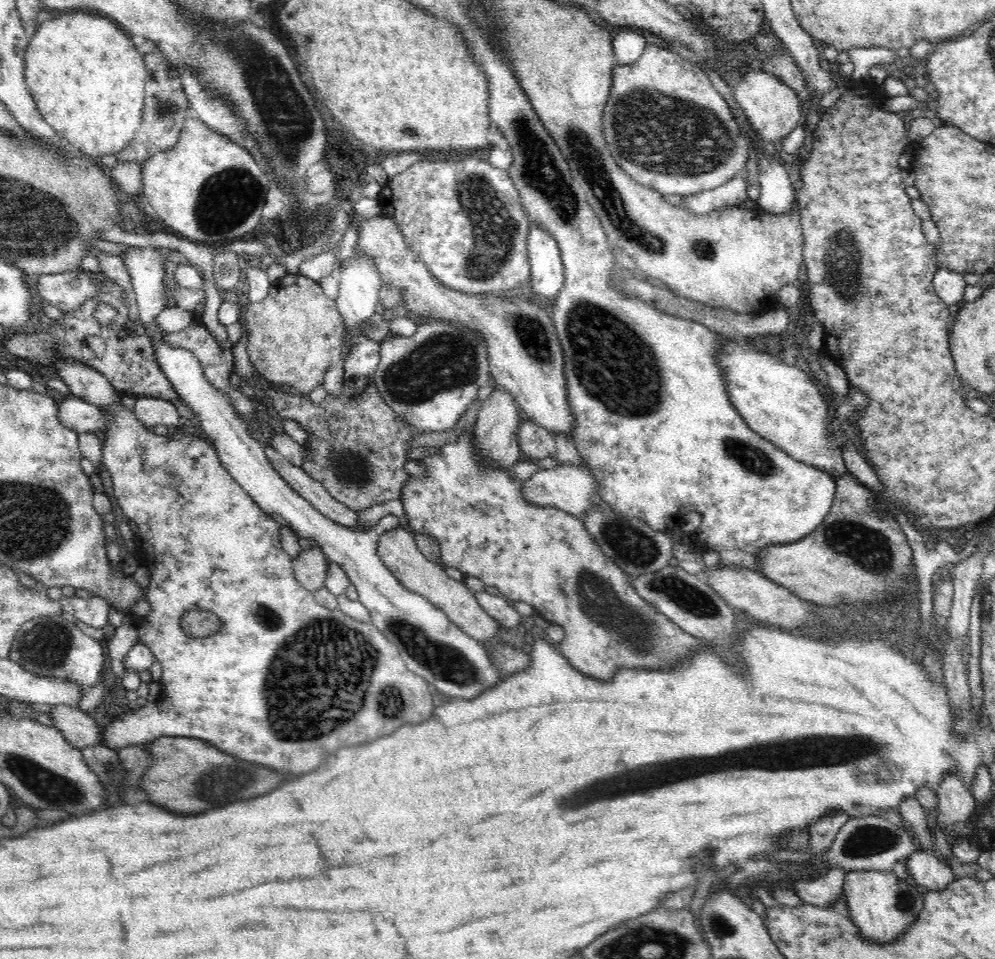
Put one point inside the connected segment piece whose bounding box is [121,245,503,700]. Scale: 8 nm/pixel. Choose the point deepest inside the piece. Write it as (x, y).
(434, 648)

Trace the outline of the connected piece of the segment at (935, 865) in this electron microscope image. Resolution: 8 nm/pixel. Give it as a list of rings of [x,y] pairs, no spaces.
[[[922,850],[912,854],[905,860],[908,879],[916,885],[924,886],[929,890],[945,890],[955,876],[947,864],[932,853]]]

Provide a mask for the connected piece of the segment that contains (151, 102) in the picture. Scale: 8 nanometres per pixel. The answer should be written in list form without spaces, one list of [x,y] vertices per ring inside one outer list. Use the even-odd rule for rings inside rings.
[[[145,39],[136,48],[146,63],[147,71],[146,80],[144,80],[146,98],[144,110],[142,110],[142,122],[140,122],[140,128],[138,128],[136,136],[132,138],[132,142],[116,156],[117,162],[137,162],[142,165],[152,155],[176,146],[186,120],[185,114],[189,109],[189,102],[184,94],[176,67],[165,58],[156,43]]]

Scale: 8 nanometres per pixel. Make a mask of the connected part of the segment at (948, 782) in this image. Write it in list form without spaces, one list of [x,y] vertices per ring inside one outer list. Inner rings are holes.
[[[955,772],[948,774],[944,782],[940,784],[940,788],[936,790],[938,795],[937,824],[940,830],[944,832],[950,824],[956,822],[966,822],[968,818],[972,818],[975,810],[975,798],[972,790],[961,782]]]

